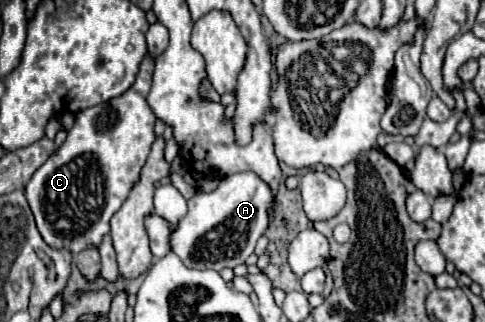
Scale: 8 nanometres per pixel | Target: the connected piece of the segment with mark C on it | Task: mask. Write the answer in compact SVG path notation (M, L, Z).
M150 54L144 56L138 70L136 82L124 94L76 114L66 142L26 184L26 198L36 226L42 238L54 248L66 248L78 254L82 248L90 248L90 244L98 246L102 236L110 232L110 216L122 206L130 188L138 182L138 172L156 136L156 116L146 102L154 72Z

